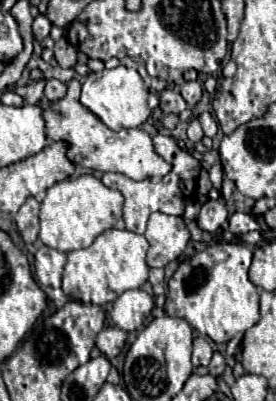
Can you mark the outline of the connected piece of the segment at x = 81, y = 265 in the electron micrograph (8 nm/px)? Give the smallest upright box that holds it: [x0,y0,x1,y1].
[62,228,149,304]

